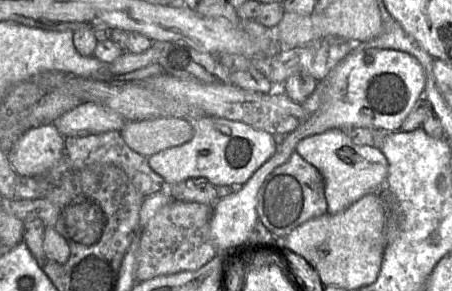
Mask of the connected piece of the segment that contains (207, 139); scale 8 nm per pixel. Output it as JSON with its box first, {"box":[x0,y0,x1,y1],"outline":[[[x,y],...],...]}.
{"box":[148,116,276,187],"outline":[[[204,116],[195,118],[190,123],[193,126],[194,135],[189,142],[148,157],[149,166],[163,178],[167,186],[180,183],[190,178],[204,178],[216,187],[244,185],[276,151],[276,143],[273,135],[241,122],[213,116]]]}

